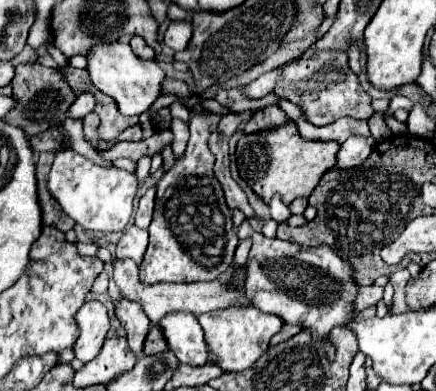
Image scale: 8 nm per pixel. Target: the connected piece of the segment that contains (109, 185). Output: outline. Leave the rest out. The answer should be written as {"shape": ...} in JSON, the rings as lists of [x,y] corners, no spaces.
{"shape":[[[62,149],[56,153],[52,169],[48,173],[48,191],[60,203],[62,211],[74,219],[74,223],[92,231],[124,231],[132,215],[132,199],[136,195],[136,175],[116,167],[102,167],[94,161],[78,155],[74,149]]]}

